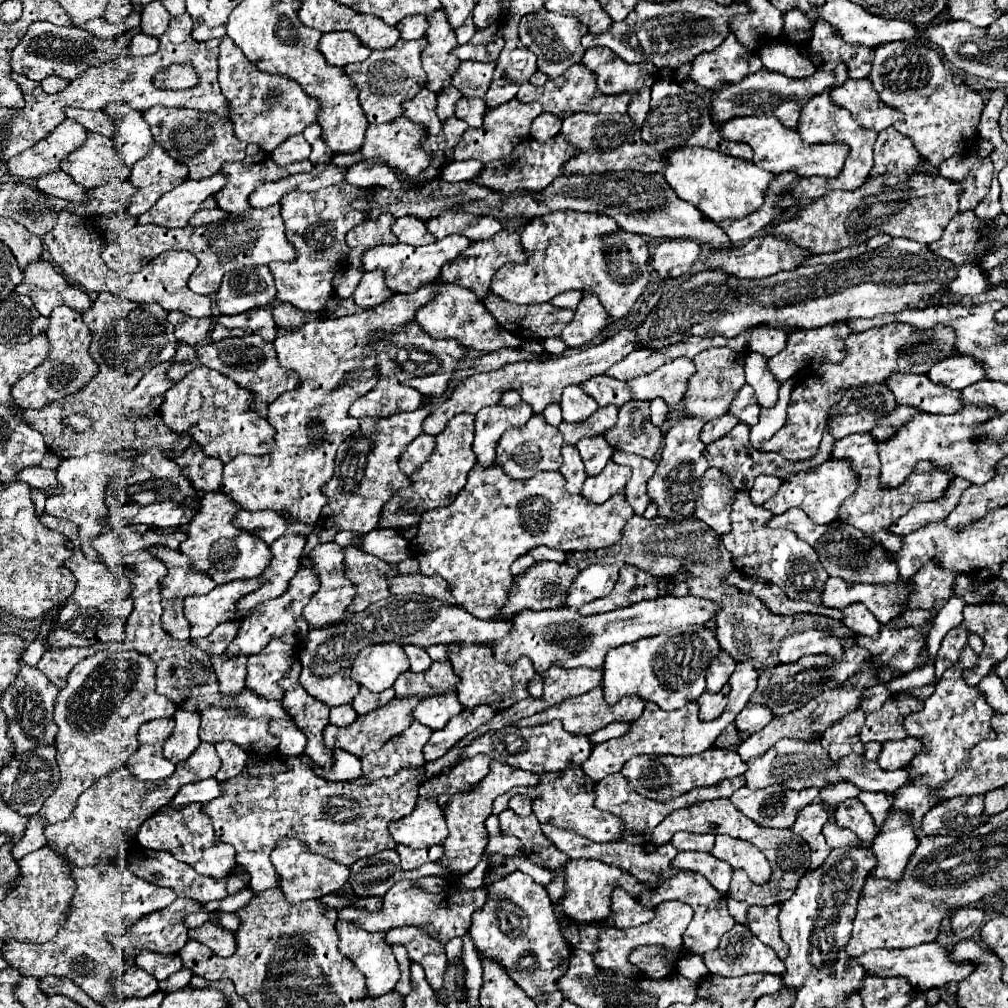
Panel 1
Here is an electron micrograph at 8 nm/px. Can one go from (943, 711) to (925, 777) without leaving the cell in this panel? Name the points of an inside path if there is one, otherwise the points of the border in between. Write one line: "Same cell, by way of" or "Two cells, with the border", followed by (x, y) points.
Same cell, by way of (938, 729), (928, 779)

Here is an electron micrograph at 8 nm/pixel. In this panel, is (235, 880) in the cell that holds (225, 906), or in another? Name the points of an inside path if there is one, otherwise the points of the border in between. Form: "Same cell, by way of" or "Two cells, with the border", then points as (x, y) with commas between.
Two cells, with the border (227, 897), (235, 896), (236, 894), (238, 894), (239, 891), (250, 889)

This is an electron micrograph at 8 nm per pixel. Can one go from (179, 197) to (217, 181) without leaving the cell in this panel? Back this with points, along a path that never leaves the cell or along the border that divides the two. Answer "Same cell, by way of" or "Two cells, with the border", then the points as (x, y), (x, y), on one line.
Same cell, by way of (197, 189)

